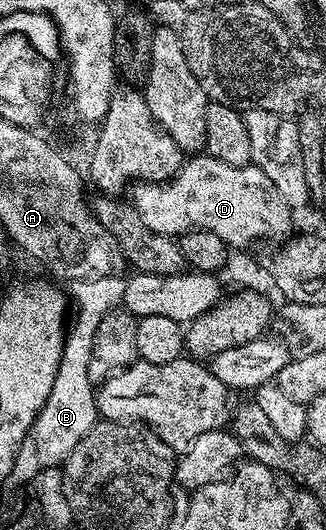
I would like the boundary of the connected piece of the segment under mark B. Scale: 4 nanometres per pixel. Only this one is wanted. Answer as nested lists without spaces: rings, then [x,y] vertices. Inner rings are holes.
[[[120,274],[101,278],[77,279],[69,287],[69,297],[73,306],[70,325],[64,336],[61,365],[49,397],[31,427],[29,436],[35,449],[36,459],[43,465],[62,466],[69,453],[76,448],[81,437],[88,433],[99,421],[95,405],[95,387],[89,381],[89,361],[92,360],[93,338],[105,313],[114,310],[123,302],[127,279]]]

